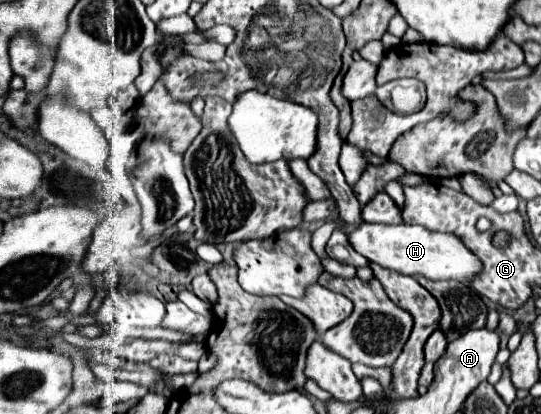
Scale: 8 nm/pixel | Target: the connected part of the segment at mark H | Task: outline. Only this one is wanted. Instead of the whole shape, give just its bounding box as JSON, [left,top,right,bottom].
[348,221,482,283]

